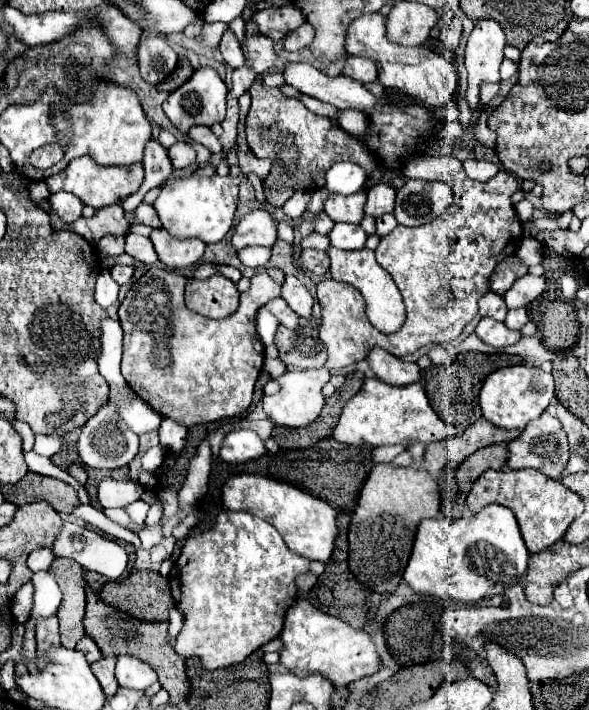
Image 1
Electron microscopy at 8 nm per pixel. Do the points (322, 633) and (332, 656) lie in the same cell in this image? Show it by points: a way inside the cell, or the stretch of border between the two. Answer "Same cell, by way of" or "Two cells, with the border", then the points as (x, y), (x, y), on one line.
Same cell, by way of (327, 645)

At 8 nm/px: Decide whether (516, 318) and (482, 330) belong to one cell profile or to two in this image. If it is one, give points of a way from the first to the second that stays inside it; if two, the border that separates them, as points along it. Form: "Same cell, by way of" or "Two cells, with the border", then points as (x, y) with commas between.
Two cells, with the border (504, 322), (510, 330), (520, 331)

